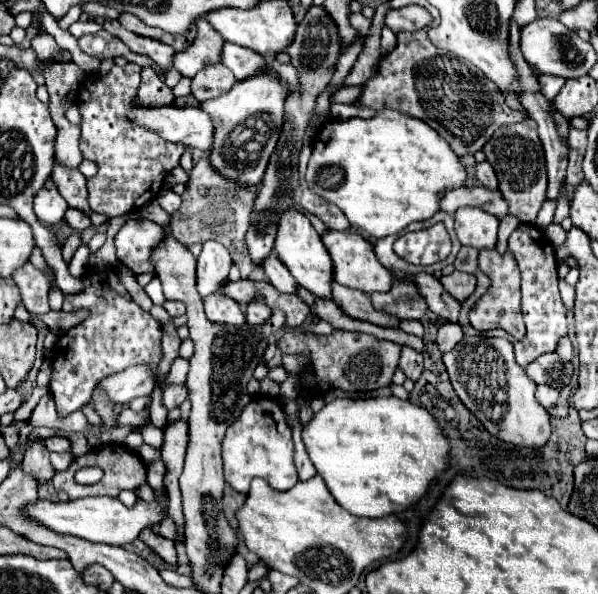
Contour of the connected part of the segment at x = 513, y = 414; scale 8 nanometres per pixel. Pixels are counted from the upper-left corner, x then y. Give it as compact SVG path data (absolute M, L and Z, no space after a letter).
M465 336L457 346L443 354L443 364L461 402L497 438L517 446L539 448L549 440L549 414L535 400L537 384L517 364L513 346L505 338Z

